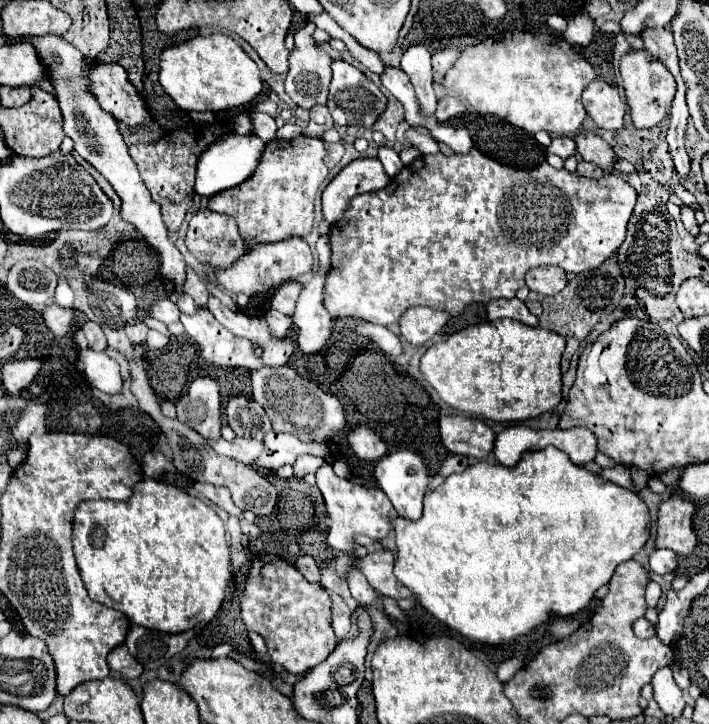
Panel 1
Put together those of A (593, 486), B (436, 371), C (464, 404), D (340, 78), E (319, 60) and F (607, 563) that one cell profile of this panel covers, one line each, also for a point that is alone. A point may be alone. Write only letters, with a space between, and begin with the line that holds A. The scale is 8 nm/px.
A F
B C
D
E

